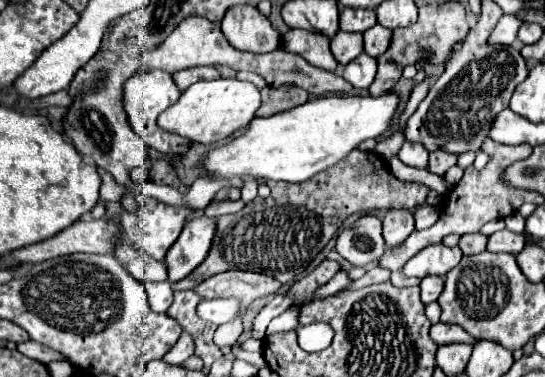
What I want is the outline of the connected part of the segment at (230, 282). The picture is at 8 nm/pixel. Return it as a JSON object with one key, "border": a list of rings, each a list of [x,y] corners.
{"border":[[[227,270],[221,274],[215,274],[201,282],[195,292],[201,298],[237,298],[241,308],[245,310],[251,302],[263,296],[277,294],[277,290],[283,284],[279,280],[257,274],[257,272],[243,272],[243,270]]]}

